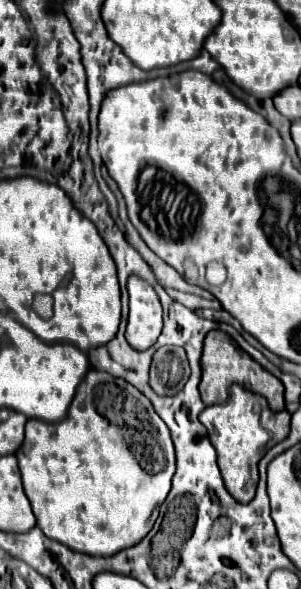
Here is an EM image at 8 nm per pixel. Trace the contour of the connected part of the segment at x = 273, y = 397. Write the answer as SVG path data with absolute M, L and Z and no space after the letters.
M211 330L205 336L203 342L203 354L201 354L201 384L199 384L199 392L201 398L207 406L211 404L223 404L227 400L227 392L231 384L239 384L251 392L257 392L261 396L267 398L269 408L273 412L279 412L285 408L285 400L283 400L283 384L269 374L263 366L259 366L247 352L243 352L239 346L235 346L233 342L229 342L231 338L219 330Z

